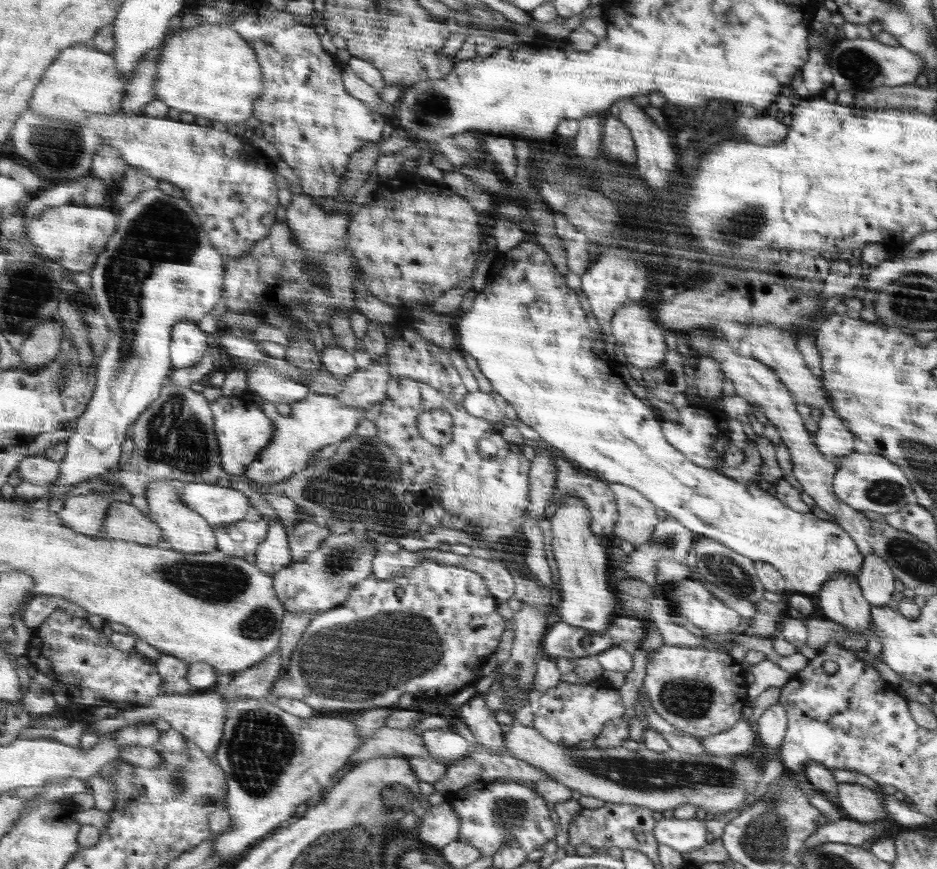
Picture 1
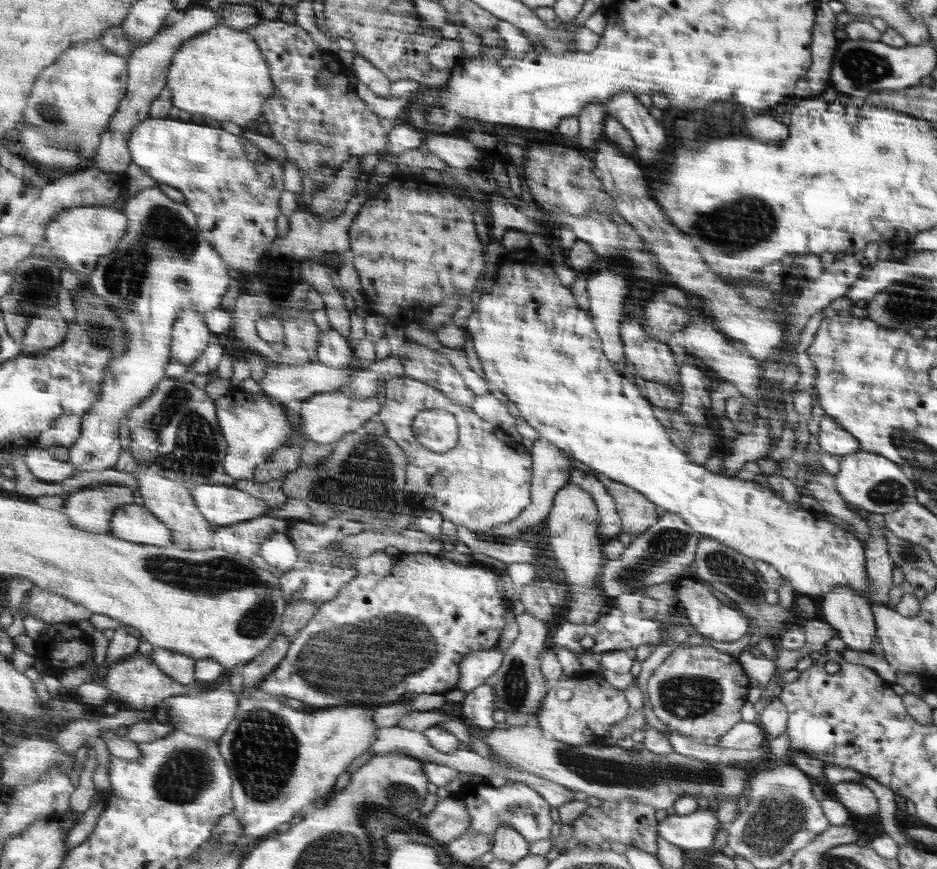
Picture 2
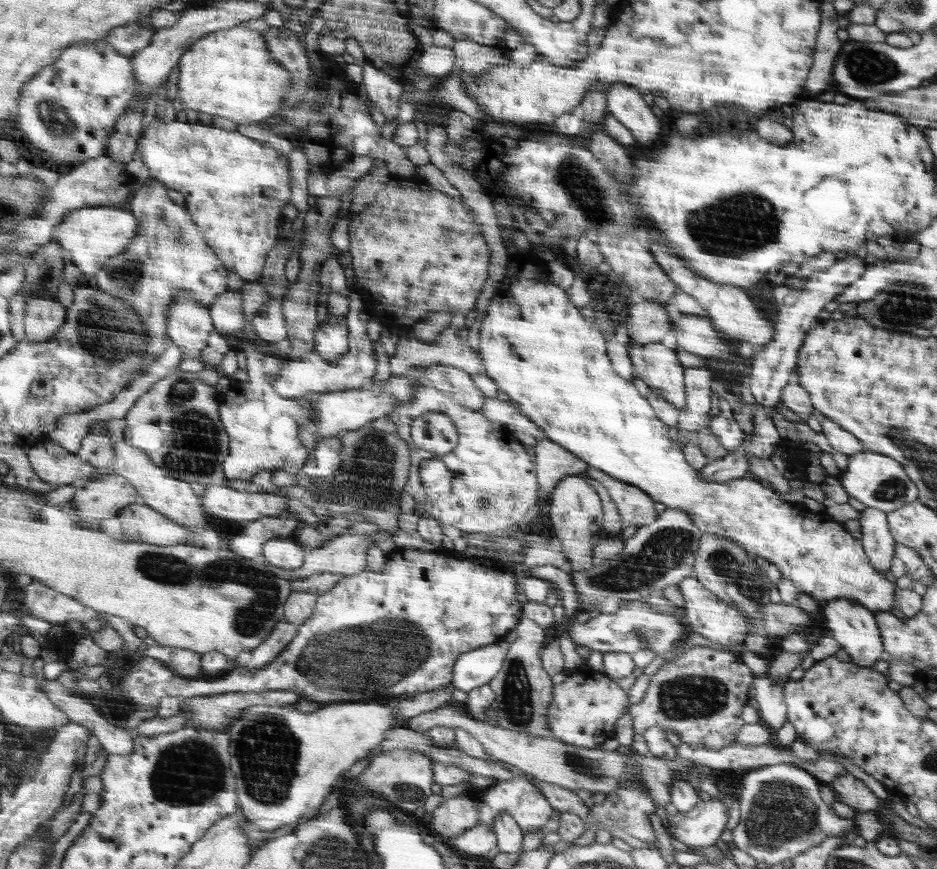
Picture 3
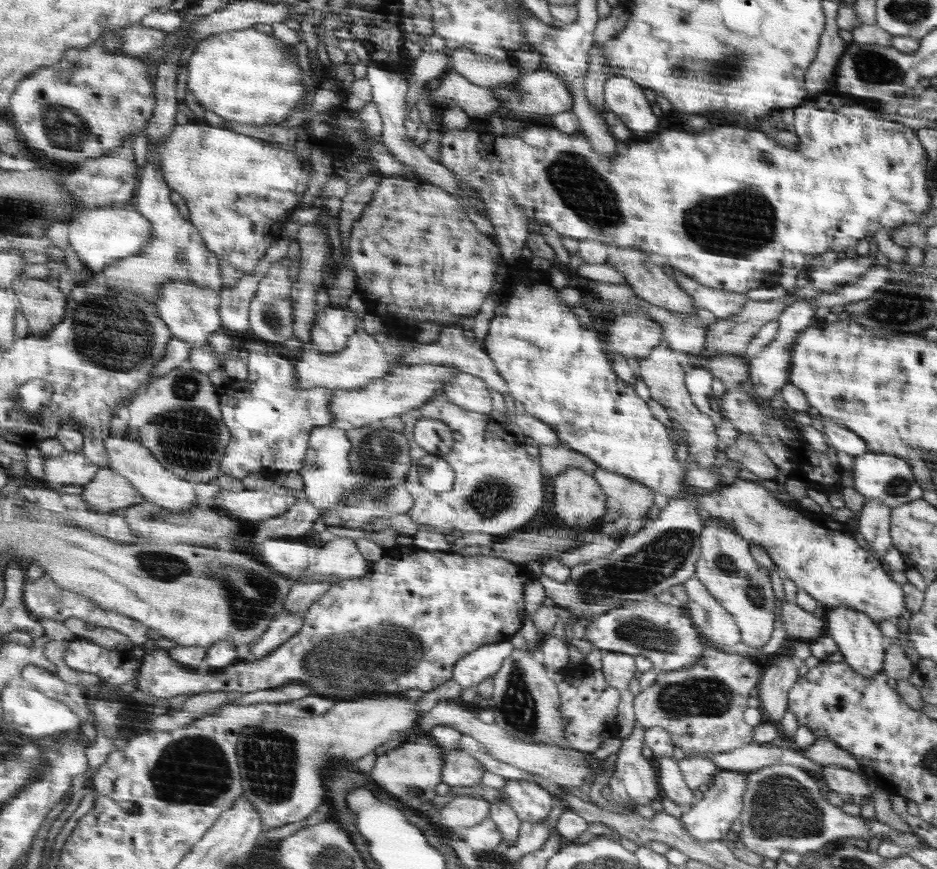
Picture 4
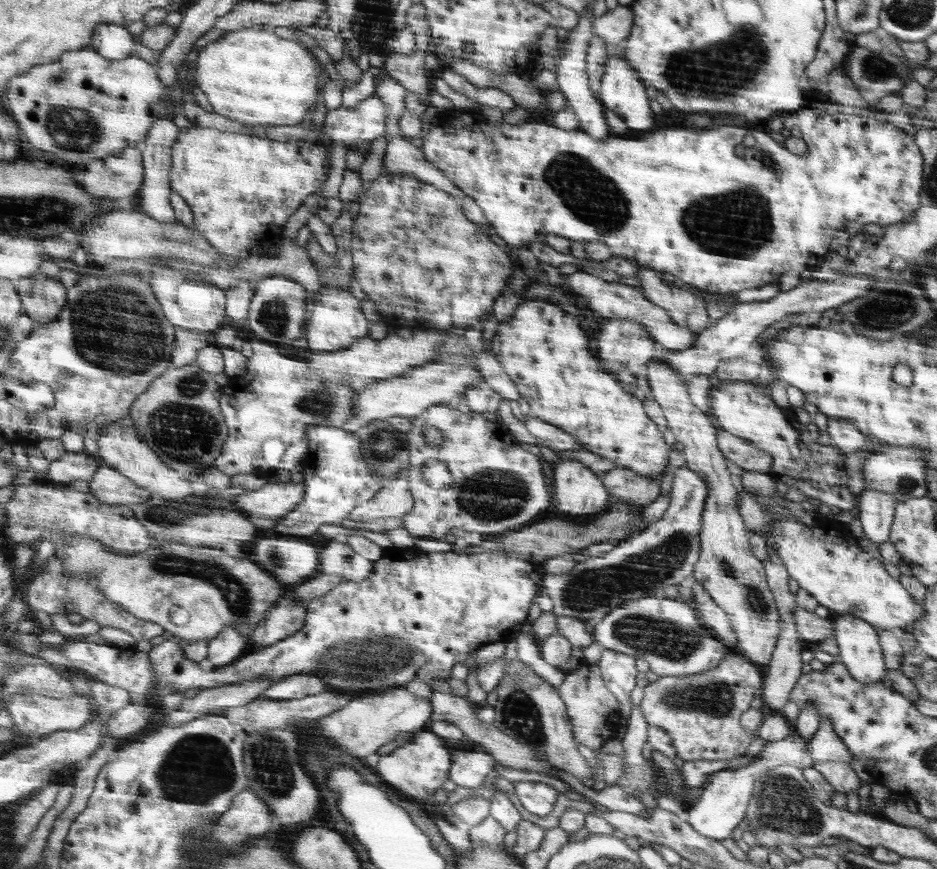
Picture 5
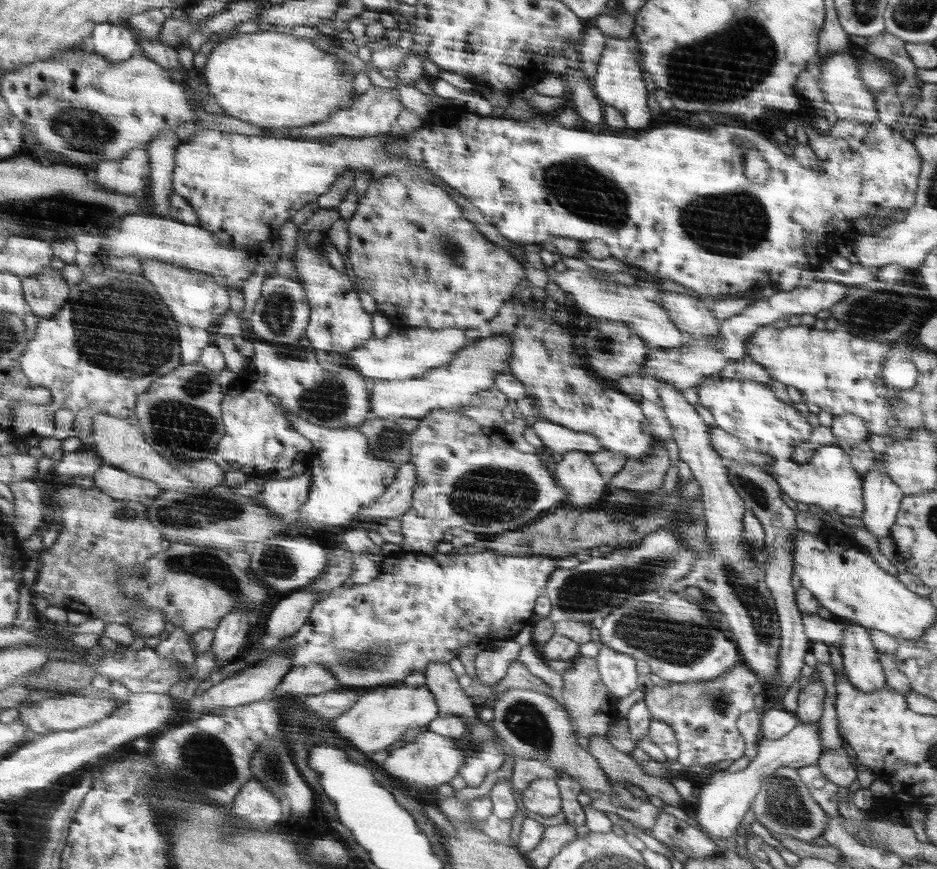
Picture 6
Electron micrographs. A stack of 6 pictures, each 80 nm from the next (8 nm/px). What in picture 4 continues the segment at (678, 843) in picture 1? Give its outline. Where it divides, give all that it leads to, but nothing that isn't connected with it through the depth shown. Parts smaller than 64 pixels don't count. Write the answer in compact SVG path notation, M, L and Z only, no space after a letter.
M717 770L710 780L704 797L682 813L680 820L693 839L700 842L709 840L726 840L730 826L739 818L743 809L743 796L747 789L749 773L740 774L740 771Z

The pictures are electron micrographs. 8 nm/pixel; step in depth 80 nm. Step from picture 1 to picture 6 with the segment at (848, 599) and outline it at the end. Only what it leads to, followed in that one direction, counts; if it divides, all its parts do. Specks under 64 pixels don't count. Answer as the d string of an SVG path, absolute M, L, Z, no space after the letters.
M840 621L845 626L841 645L845 675L862 692L884 688L885 670L882 670L880 652L873 645L869 629L855 622Z

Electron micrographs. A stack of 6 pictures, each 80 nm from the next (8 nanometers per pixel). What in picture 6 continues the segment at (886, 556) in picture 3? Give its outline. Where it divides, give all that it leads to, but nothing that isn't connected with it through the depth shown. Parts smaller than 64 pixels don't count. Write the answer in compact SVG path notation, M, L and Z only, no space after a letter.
M876 461L862 482L864 513L861 519L866 530L878 538L889 536L903 496L902 490L880 468L880 461Z

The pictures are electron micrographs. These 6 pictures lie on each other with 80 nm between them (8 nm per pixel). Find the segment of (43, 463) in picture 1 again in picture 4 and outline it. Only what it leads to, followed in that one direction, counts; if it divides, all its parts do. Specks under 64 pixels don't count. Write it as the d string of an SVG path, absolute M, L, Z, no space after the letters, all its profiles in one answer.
M67 452L60 457L43 458L46 486L56 490L70 484L86 486L94 481L101 470L85 453Z

